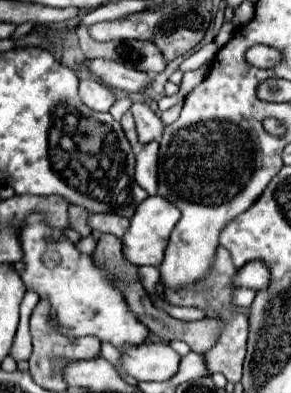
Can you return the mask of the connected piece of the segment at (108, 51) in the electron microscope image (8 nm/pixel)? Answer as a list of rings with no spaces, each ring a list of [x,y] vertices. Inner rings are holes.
[[[78,25],[76,29],[80,39],[80,49],[84,57],[104,57],[118,61],[130,69],[138,69],[144,73],[160,73],[166,67],[162,53],[158,53],[152,41],[106,41],[98,43],[88,35],[86,25]]]

